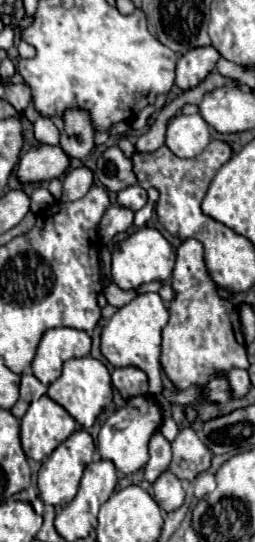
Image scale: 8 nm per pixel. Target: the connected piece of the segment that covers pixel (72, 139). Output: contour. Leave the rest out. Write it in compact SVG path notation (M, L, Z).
M66 111L60 147L70 159L82 159L94 149L94 127L86 111Z

